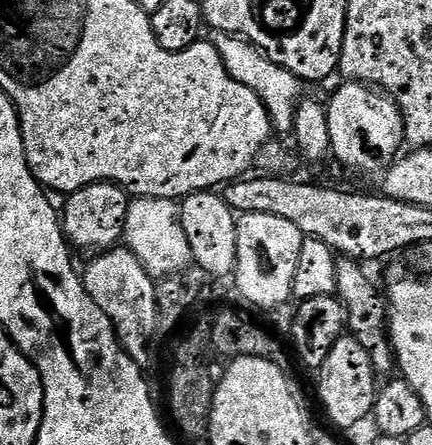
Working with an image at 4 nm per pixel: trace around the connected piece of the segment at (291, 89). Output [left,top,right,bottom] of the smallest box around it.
[207,30,303,131]

